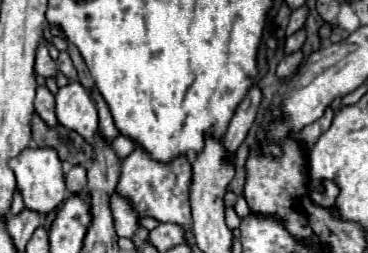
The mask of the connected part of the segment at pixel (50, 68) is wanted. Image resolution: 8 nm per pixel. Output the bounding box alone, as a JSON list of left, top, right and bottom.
[34,45,58,77]

